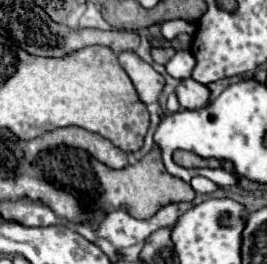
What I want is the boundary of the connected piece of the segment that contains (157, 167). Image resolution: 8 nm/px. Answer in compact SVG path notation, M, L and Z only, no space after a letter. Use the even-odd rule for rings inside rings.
M154 147L138 163L126 165L124 169L110 169L96 159L92 159L92 167L94 167L100 187L102 187L102 205L114 207L114 209L120 207L136 219L150 219L160 207L164 207L168 203L178 203L178 201L194 201L194 195L196 195L188 183L168 175L158 147Z

